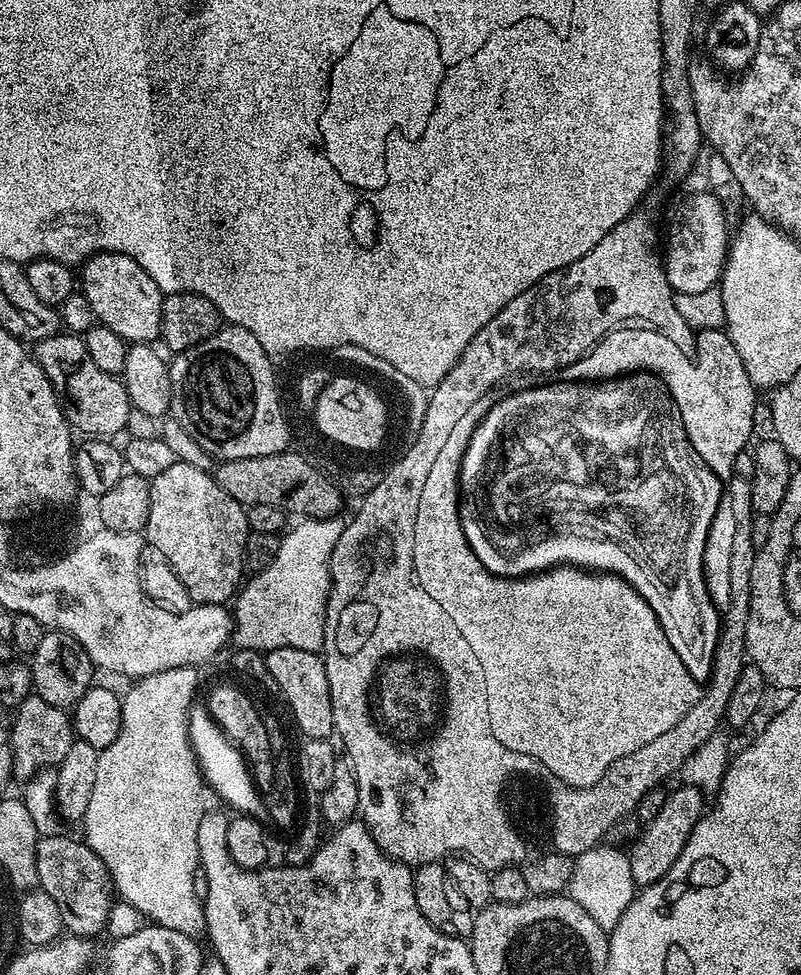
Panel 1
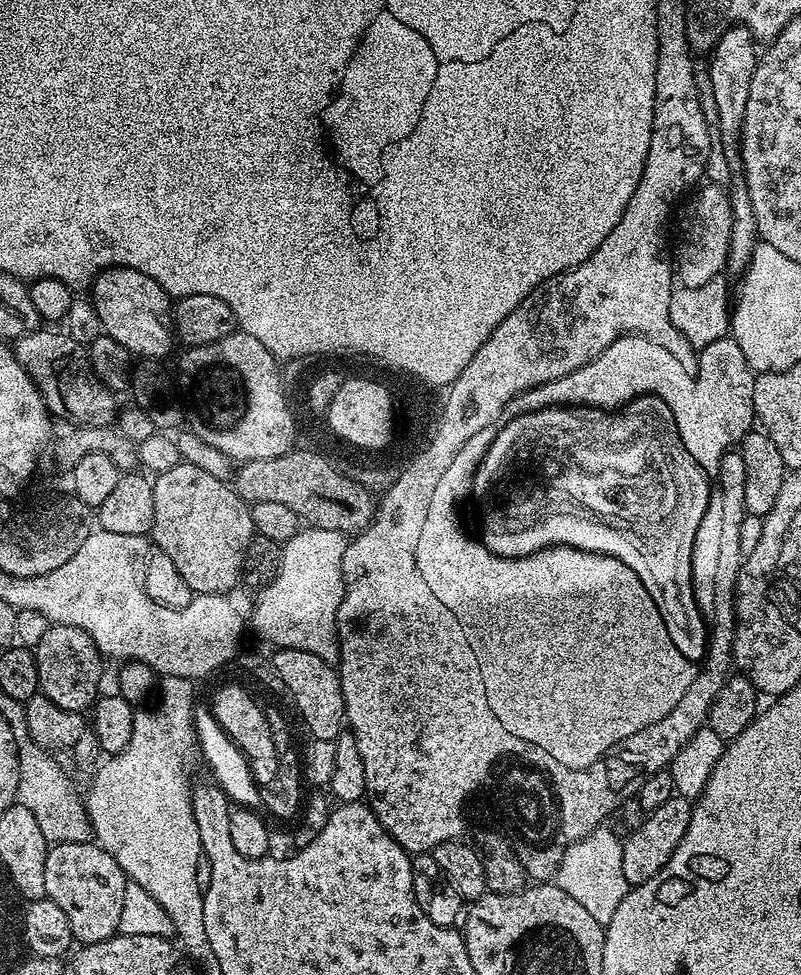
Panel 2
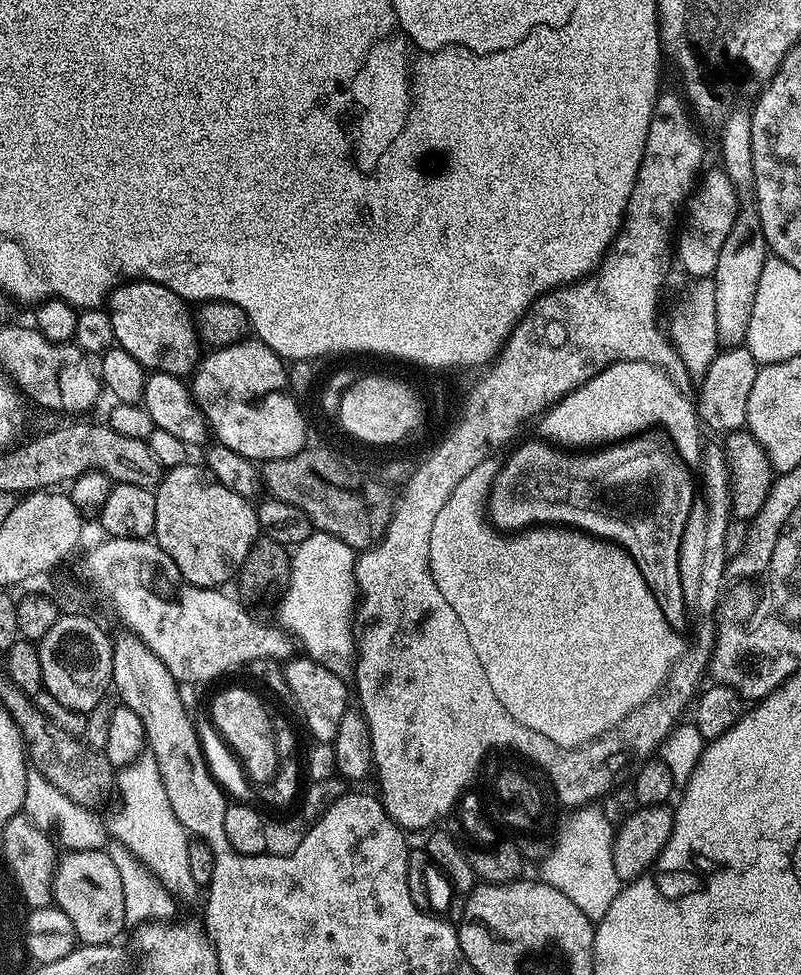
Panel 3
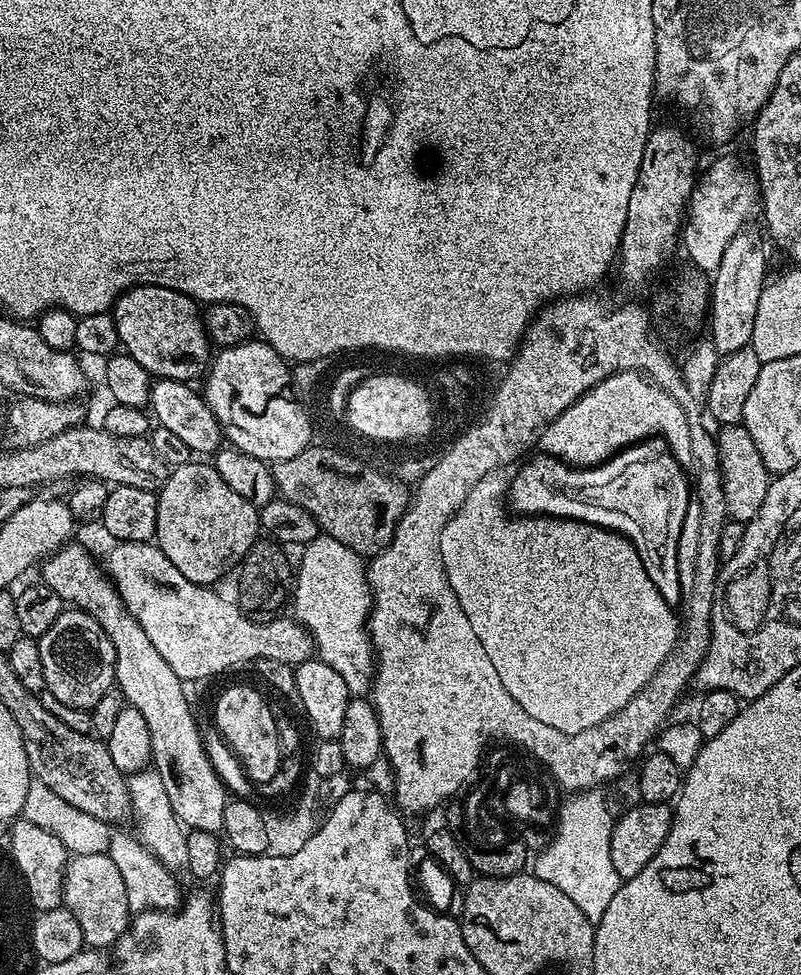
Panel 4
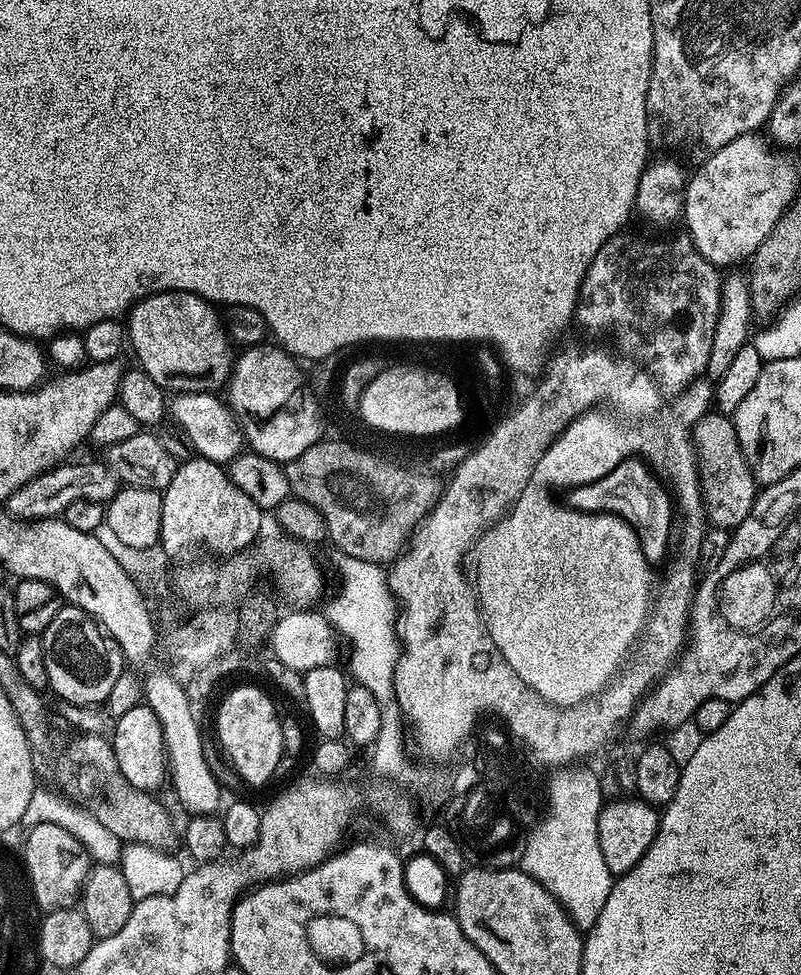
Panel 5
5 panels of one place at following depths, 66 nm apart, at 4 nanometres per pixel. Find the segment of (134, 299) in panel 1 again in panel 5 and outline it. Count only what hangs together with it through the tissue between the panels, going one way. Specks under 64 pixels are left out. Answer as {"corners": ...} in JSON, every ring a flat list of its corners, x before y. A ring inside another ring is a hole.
{"corners":[[159,292,137,300,126,316,126,340,130,348,132,344,135,363,172,394,215,393,227,385,232,374,234,352,221,313,189,292]]}

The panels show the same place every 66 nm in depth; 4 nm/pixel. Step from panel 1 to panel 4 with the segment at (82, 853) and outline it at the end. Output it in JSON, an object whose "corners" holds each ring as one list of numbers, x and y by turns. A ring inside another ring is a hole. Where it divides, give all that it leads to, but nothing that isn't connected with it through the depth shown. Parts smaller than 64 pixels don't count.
{"corners":[[82,854,69,859,68,869,64,871,62,904,70,914,74,914,74,918,78,918,85,945,95,950,107,950,115,946,134,915,126,898,121,871,107,854]]}

